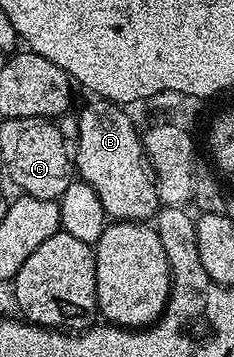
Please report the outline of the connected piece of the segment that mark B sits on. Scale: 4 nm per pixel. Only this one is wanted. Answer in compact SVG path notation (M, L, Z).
M94 97L77 118L75 170L95 190L110 219L118 222L145 222L159 209L157 183L145 156L138 123L116 102Z

